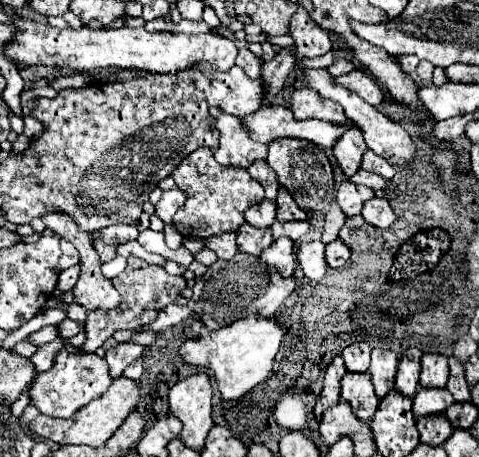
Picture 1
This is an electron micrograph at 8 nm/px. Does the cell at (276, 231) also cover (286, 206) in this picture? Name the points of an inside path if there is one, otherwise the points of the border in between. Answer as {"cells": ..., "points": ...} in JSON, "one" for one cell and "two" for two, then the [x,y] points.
{"cells":"two","points":[[276,220],[280,221],[281,223],[286,223],[289,221],[304,221],[309,219]]}

